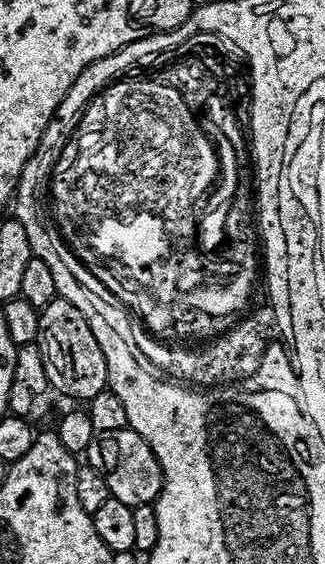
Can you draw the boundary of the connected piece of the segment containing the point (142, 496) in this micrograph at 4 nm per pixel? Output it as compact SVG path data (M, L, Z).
M119 429L96 433L90 439L86 452L87 464L104 478L104 487L109 494L122 503L139 507L151 506L164 487L164 476L152 449L144 442L142 435L132 429Z

